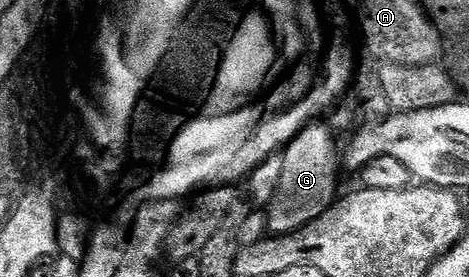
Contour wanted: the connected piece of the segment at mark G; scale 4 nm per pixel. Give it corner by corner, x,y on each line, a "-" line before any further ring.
305,124
287,145
283,147
280,160
280,176
276,184
276,193
266,206
266,226
272,234
293,234
298,228
310,224
322,212
326,212
337,197
336,162
338,166
338,150
332,147
332,134
324,126

